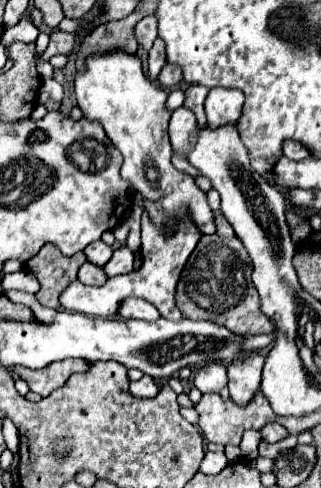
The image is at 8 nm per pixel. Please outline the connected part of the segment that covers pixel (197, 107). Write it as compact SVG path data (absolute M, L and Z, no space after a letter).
M191 85L185 91L185 107L189 107L197 115L199 129L205 129L205 123L207 123L205 111L203 111L203 103L205 103L207 93L209 93L209 87L203 87L203 85Z

